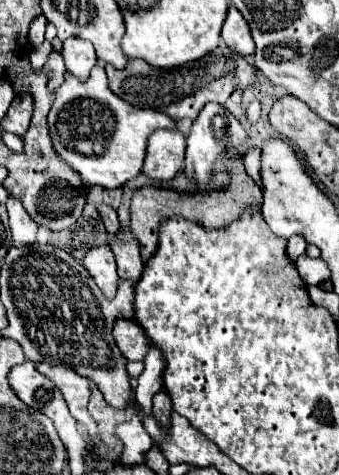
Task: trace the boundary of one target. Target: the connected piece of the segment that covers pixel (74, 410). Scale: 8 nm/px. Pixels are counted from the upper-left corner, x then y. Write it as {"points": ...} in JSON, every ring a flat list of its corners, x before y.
{"points":[[37,362,35,366,41,374,45,374,47,378,51,378,57,384,57,388,61,390,61,394,63,394,67,406,69,406,69,412,73,414,73,418,79,420,81,424,85,424,91,436,99,434,95,420,87,412,89,388,91,388,89,380,79,376,71,368,65,368,65,366,51,366,47,362]]}

